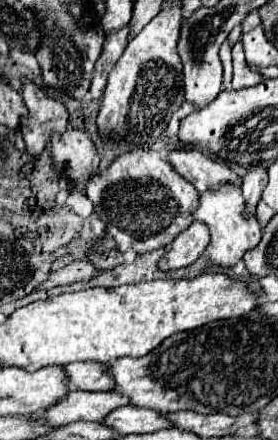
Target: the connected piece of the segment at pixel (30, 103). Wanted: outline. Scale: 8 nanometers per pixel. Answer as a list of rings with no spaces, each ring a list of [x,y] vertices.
[[[28,77],[22,79],[22,97],[28,107],[28,115],[20,121],[22,135],[28,153],[32,157],[38,157],[50,141],[52,133],[64,133],[68,123],[68,111],[60,99],[48,95]]]

